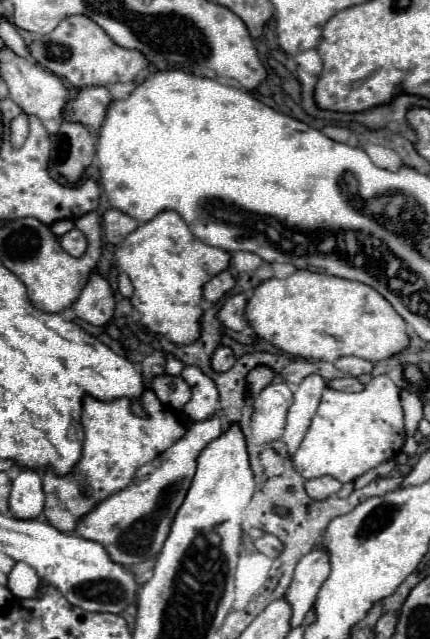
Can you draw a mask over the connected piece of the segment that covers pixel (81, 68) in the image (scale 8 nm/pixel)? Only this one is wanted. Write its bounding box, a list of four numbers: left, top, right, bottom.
[29,16,149,88]

